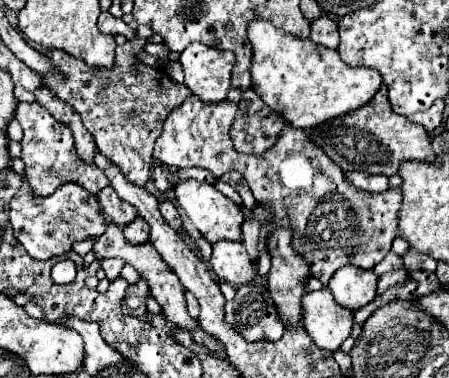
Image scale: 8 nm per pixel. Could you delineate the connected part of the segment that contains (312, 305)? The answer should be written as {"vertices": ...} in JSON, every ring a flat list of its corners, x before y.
{"vertices":[[330,290,308,292,302,298,304,304,304,330,312,336,316,346,336,352,342,342,350,336,354,326,352,310,336,304]]}

